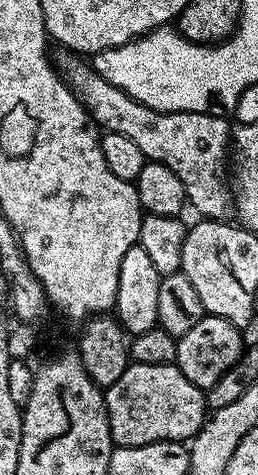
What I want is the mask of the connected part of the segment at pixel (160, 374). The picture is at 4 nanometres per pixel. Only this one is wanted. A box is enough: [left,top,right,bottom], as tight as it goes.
[105,363,209,446]

